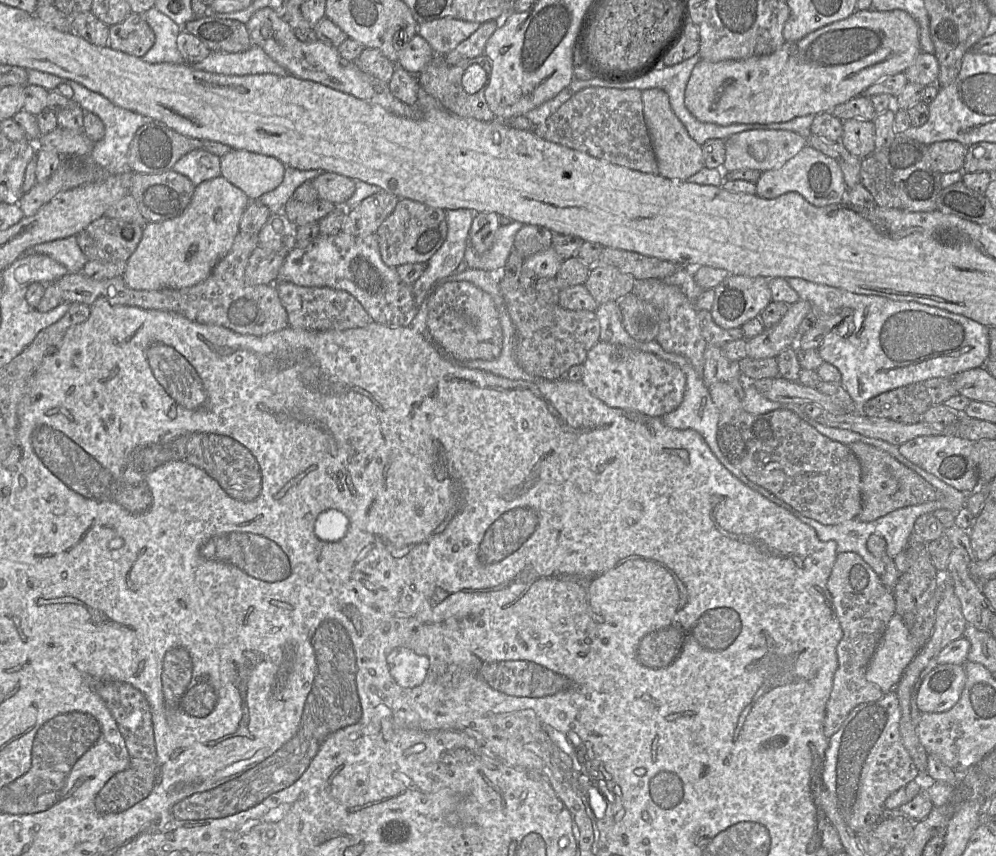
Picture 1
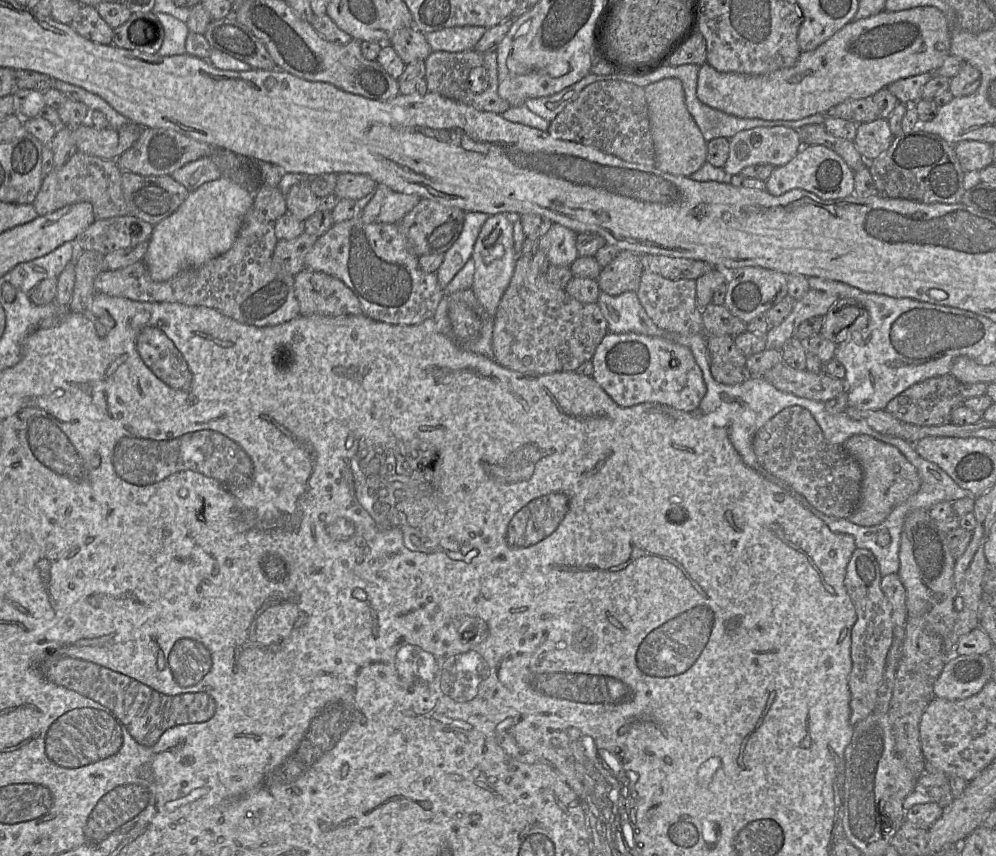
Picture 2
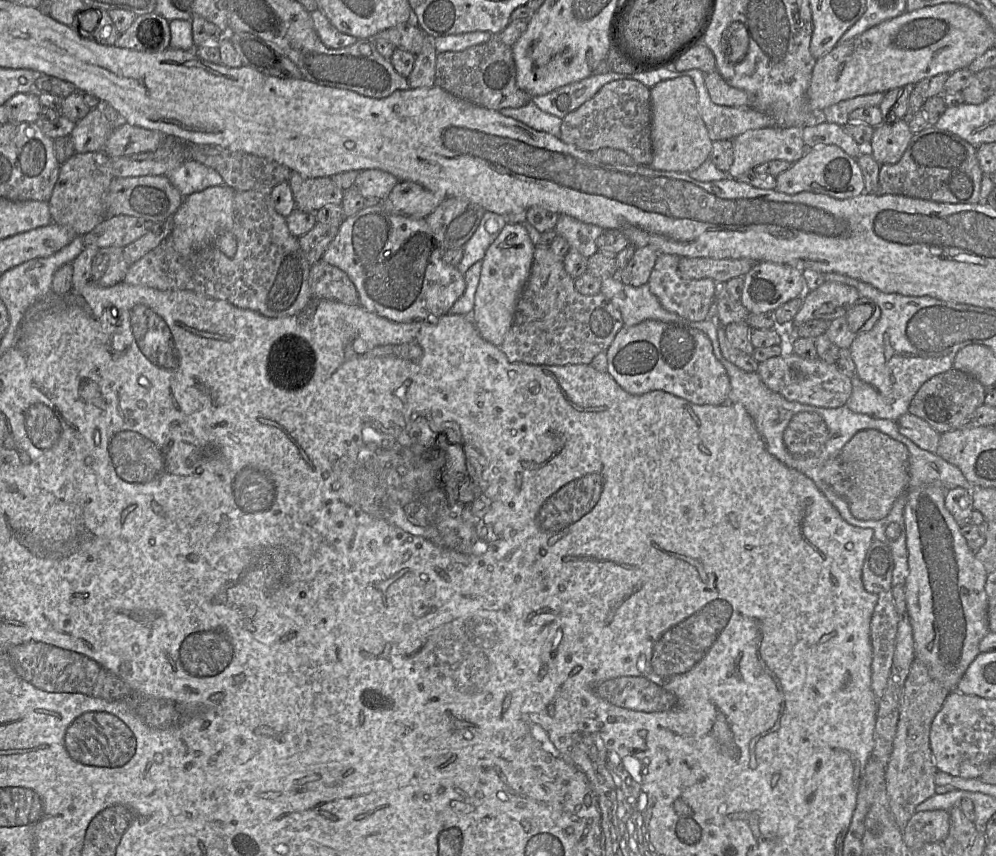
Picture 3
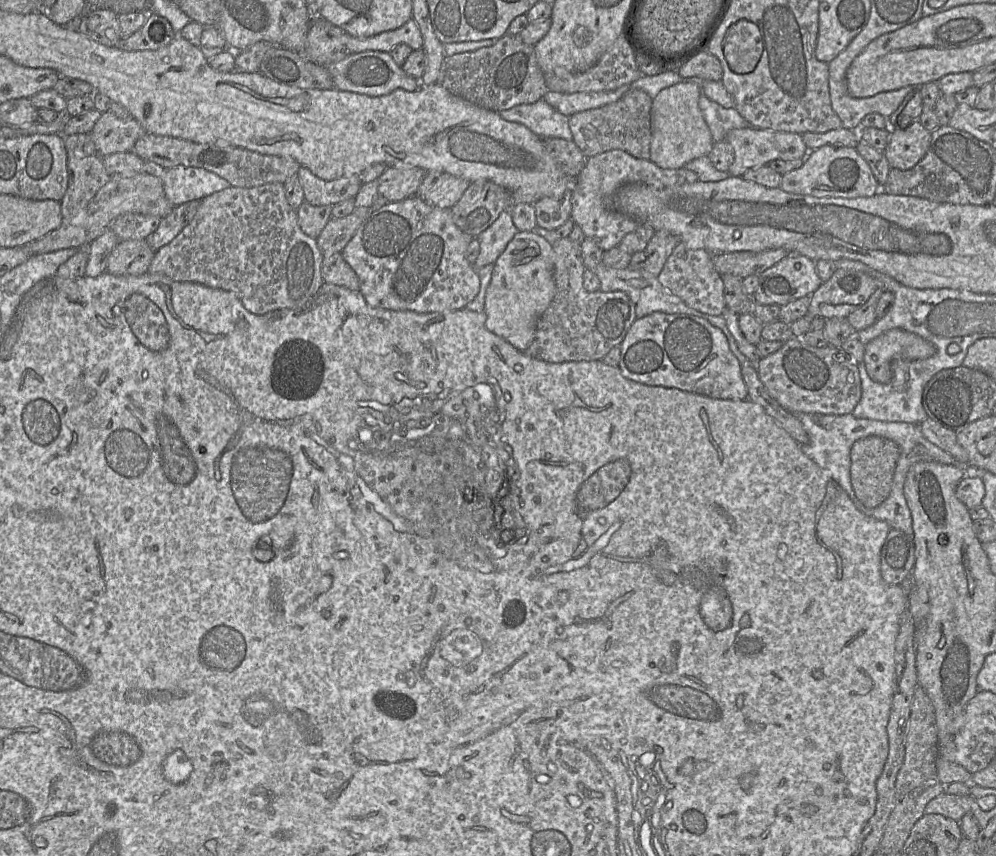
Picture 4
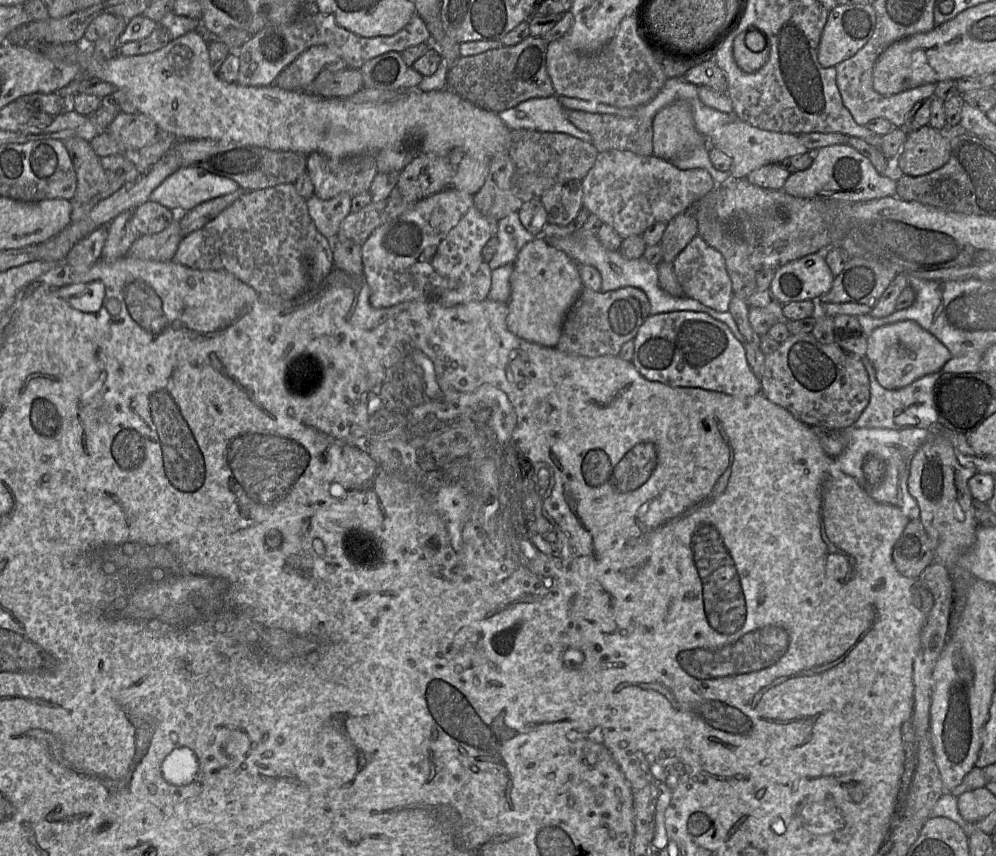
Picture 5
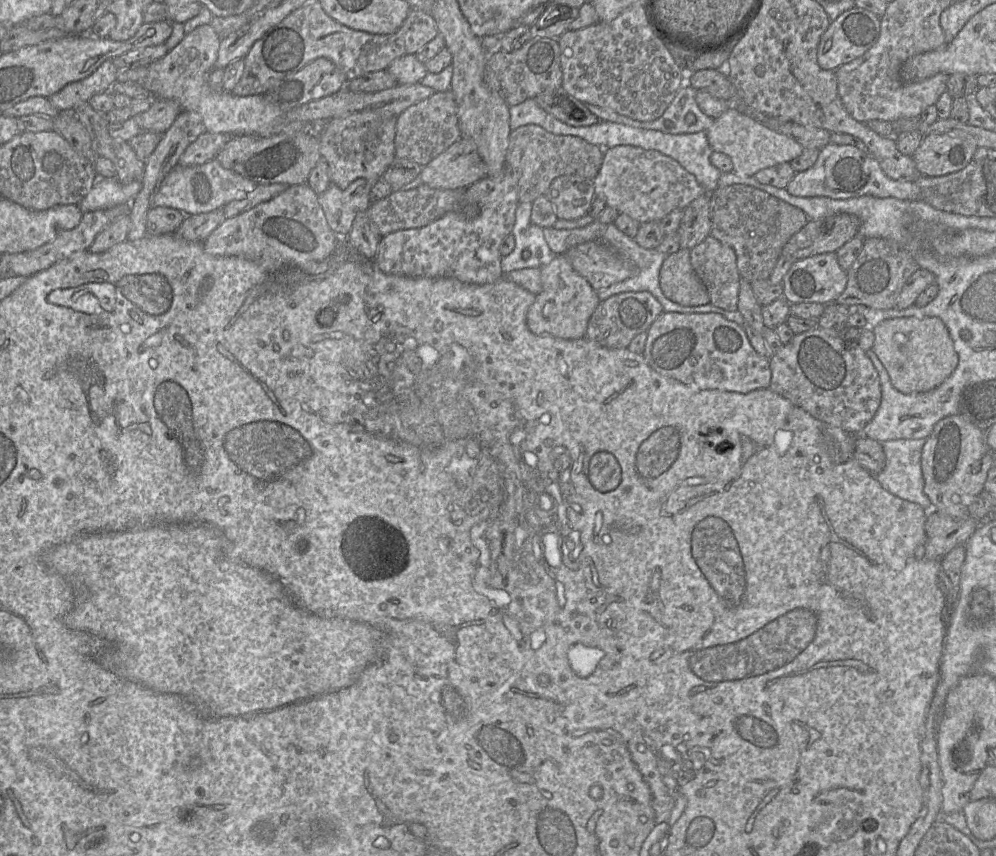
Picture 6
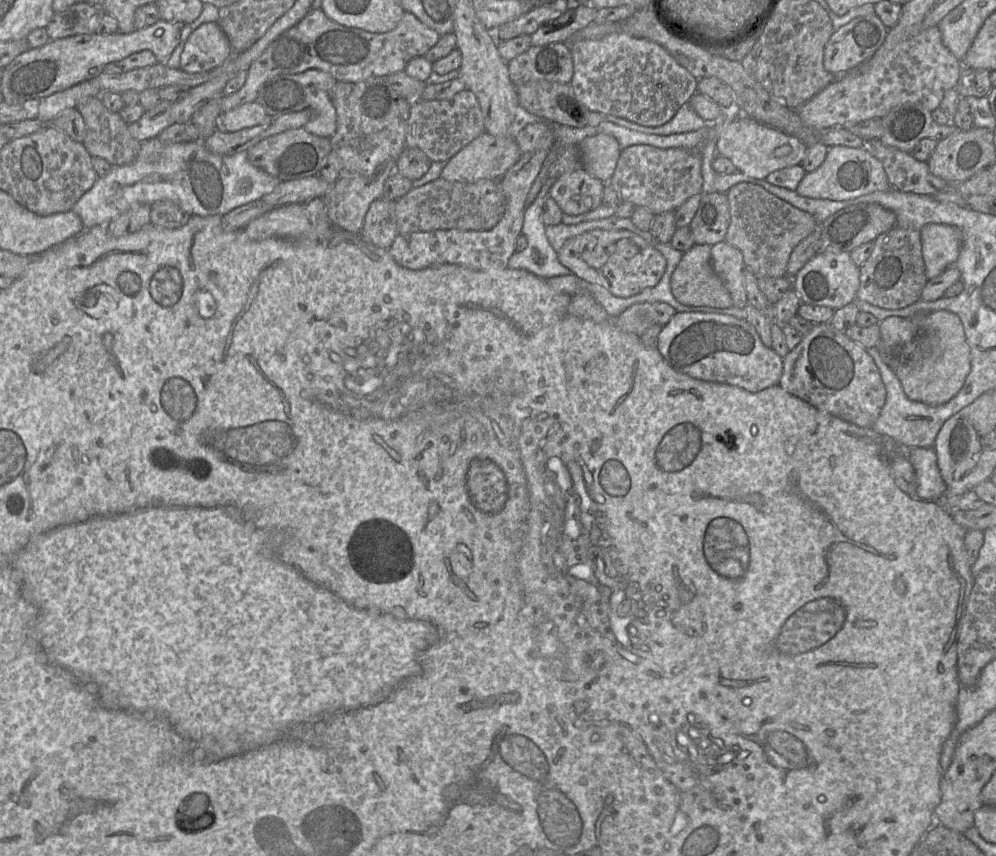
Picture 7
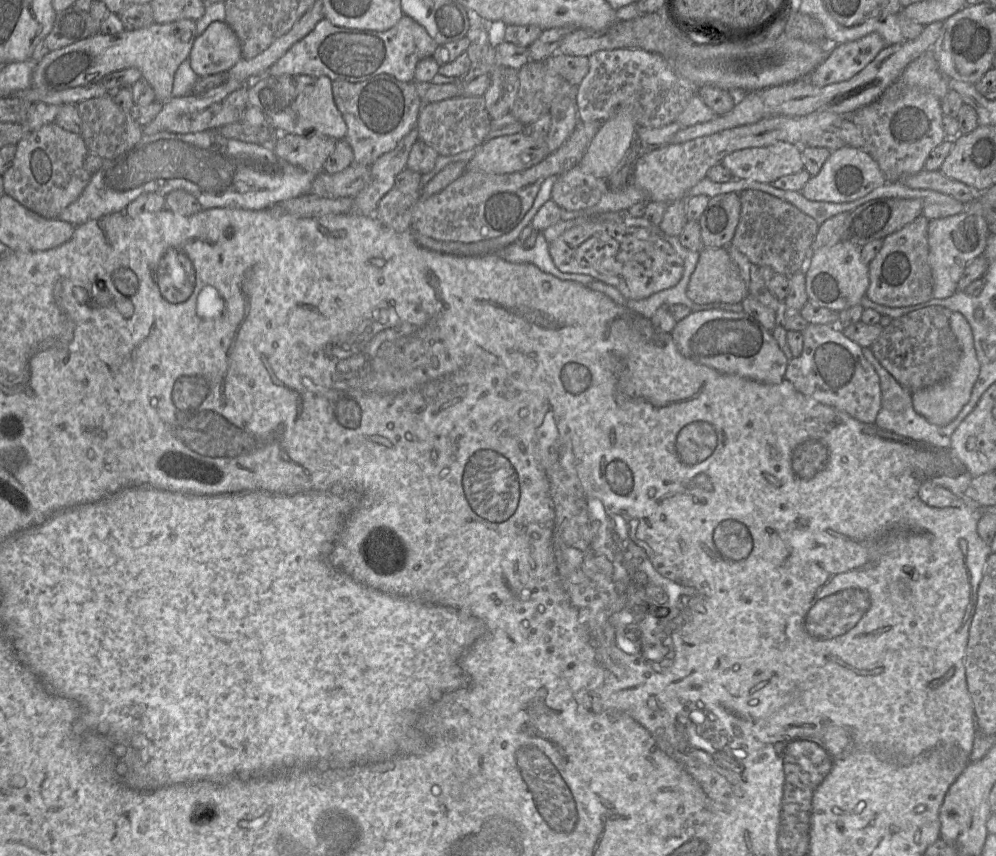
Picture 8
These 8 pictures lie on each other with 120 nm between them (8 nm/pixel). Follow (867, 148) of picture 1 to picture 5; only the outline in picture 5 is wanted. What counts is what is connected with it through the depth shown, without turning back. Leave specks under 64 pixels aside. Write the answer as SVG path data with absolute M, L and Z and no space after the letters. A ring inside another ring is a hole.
M929 125L909 132L895 158L899 170L907 176L922 176L941 168L950 157L950 139Z

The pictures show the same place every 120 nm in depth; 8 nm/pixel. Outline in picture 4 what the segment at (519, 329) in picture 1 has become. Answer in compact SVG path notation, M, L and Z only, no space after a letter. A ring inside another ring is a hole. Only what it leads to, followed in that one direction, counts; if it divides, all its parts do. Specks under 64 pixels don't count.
M563 237L552 244L554 253L555 295L539 317L534 338L523 351L526 355L551 363L602 360L615 346L620 346L637 319L635 305L622 291L588 292L583 287L585 266L581 245Z

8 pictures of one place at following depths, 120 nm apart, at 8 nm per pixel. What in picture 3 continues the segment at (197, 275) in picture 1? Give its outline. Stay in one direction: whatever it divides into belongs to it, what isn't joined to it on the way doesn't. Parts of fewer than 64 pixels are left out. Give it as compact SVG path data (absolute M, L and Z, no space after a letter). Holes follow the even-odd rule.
M223 184L185 197L181 206L172 215L173 228L166 240L169 240L180 253L216 247L227 257L233 257L237 250L237 239L234 235L234 196L235 191Z

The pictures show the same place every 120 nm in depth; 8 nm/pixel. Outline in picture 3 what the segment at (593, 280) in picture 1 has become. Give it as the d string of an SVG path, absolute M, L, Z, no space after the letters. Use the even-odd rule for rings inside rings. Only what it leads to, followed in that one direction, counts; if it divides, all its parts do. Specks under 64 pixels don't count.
M654 247L636 248L633 257L616 273L616 276L626 285L639 287L646 284L659 254Z

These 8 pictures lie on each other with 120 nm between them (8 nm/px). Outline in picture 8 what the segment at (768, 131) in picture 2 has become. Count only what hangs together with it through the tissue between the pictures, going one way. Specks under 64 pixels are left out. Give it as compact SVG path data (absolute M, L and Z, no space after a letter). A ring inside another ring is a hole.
M779 141L771 145L746 148L728 154L721 163L734 175L734 179L749 179L762 183L772 183L776 179L794 174L804 169L803 146Z

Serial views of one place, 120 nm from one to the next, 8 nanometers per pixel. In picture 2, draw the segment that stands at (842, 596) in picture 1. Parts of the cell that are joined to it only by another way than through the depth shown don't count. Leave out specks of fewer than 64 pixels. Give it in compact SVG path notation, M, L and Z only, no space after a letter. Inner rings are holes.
M856 548L846 568L844 585L855 607L857 620L851 631L850 655L852 668L849 675L850 723L855 725L877 710L878 689L882 684L886 670L886 660L894 638L892 607L881 588L880 566L873 553L867 549Z

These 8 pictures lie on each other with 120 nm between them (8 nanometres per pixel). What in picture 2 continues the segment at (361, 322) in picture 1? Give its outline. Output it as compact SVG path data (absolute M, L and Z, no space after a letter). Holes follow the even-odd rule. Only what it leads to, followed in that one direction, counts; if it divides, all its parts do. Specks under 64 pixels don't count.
M303 270L294 278L299 315L341 317L363 314L358 297L341 280L311 270Z

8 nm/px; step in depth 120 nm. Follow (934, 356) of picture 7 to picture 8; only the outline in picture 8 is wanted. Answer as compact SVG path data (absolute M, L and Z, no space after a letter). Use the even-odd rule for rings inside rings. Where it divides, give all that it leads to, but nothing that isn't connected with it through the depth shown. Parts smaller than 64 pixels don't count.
M952 312L949 318L949 325L961 351L956 366L941 382L912 392L912 403L916 412L936 425L946 425L956 418L963 406L969 401L980 370L980 364L974 348L972 330L965 317L959 312Z

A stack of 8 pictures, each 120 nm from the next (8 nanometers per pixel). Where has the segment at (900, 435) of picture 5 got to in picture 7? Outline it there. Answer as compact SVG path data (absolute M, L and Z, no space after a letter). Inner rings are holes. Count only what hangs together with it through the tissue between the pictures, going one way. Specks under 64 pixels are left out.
M933 447L906 449L906 456L914 468L917 479L917 498L923 501L943 498L946 485L941 477Z

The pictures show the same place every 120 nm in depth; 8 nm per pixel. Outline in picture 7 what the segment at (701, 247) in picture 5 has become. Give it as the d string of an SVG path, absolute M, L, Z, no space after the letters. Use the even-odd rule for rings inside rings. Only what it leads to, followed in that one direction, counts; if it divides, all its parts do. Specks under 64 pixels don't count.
M722 241L711 246L711 263L731 295L732 306L743 309L748 302L744 288L742 253Z

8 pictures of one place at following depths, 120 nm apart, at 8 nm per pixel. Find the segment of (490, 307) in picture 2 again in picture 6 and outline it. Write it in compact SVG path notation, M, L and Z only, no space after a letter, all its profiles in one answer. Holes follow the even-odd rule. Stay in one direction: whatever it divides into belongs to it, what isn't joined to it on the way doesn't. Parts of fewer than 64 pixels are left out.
M555 255L552 261L541 267L542 289L536 294L534 303L527 311L527 326L534 334L550 335L556 338L574 340L585 336L590 317L600 303L598 293L589 282L577 273L565 255Z

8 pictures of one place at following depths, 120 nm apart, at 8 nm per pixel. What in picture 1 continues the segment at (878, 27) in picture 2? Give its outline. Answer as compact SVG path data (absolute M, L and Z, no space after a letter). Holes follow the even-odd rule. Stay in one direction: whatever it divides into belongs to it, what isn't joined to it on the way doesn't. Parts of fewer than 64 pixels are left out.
M872 8L856 10L849 17L821 27L796 41L785 42L777 51L765 55L742 60L723 60L710 62L701 59L693 68L685 89L684 103L689 112L699 121L722 126L731 124L770 124L787 122L796 117L819 114L831 111L835 106L860 96L866 88L882 78L904 72L922 52L919 41L919 26L917 21L903 10L878 11Z

